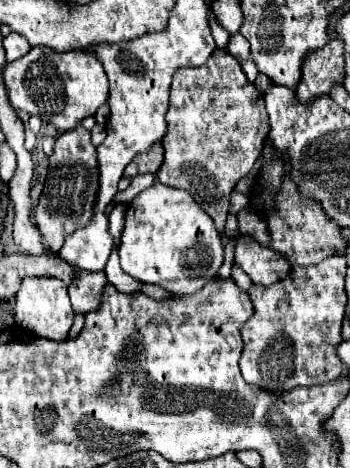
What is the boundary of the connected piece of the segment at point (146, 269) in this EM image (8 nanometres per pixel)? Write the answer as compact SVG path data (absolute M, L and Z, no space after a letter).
M154 183L128 203L118 251L120 265L130 277L160 285L174 297L202 289L216 277L224 261L224 247L208 213L196 205L190 193L164 183Z

